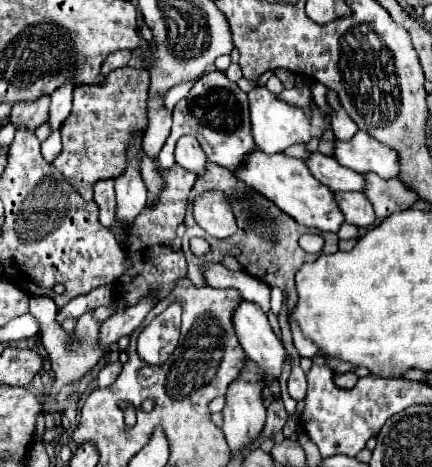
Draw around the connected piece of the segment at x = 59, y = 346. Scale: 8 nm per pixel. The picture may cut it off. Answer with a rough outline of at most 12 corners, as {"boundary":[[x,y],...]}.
{"boundary":[[30,297],[56,387],[80,381],[106,351],[94,309],[72,339],[48,297]]}

